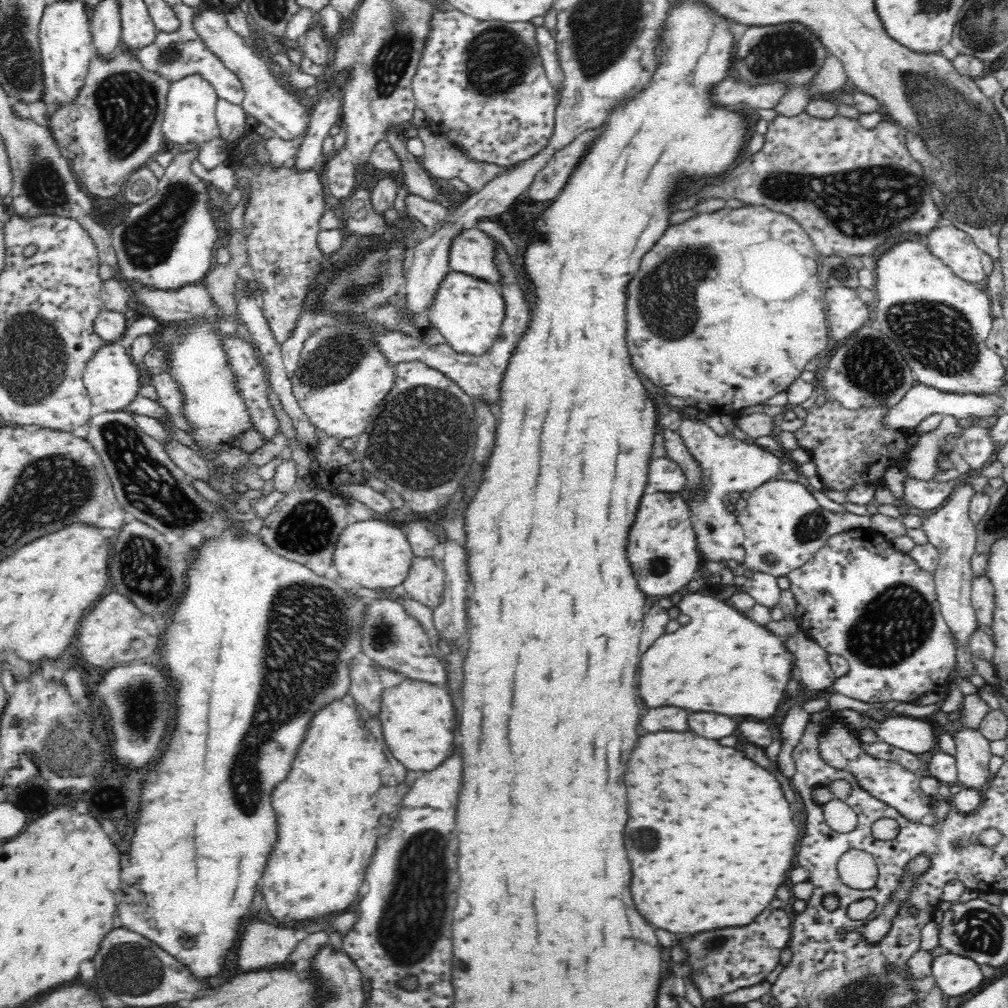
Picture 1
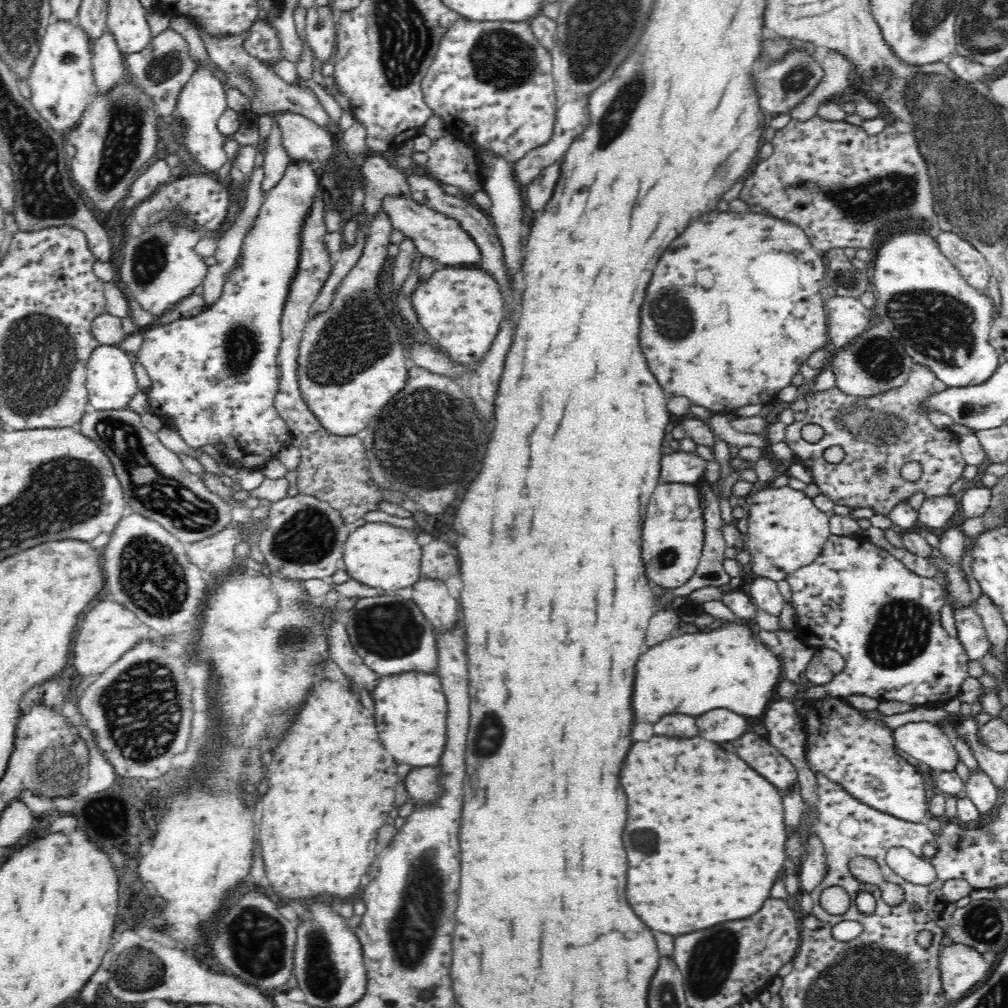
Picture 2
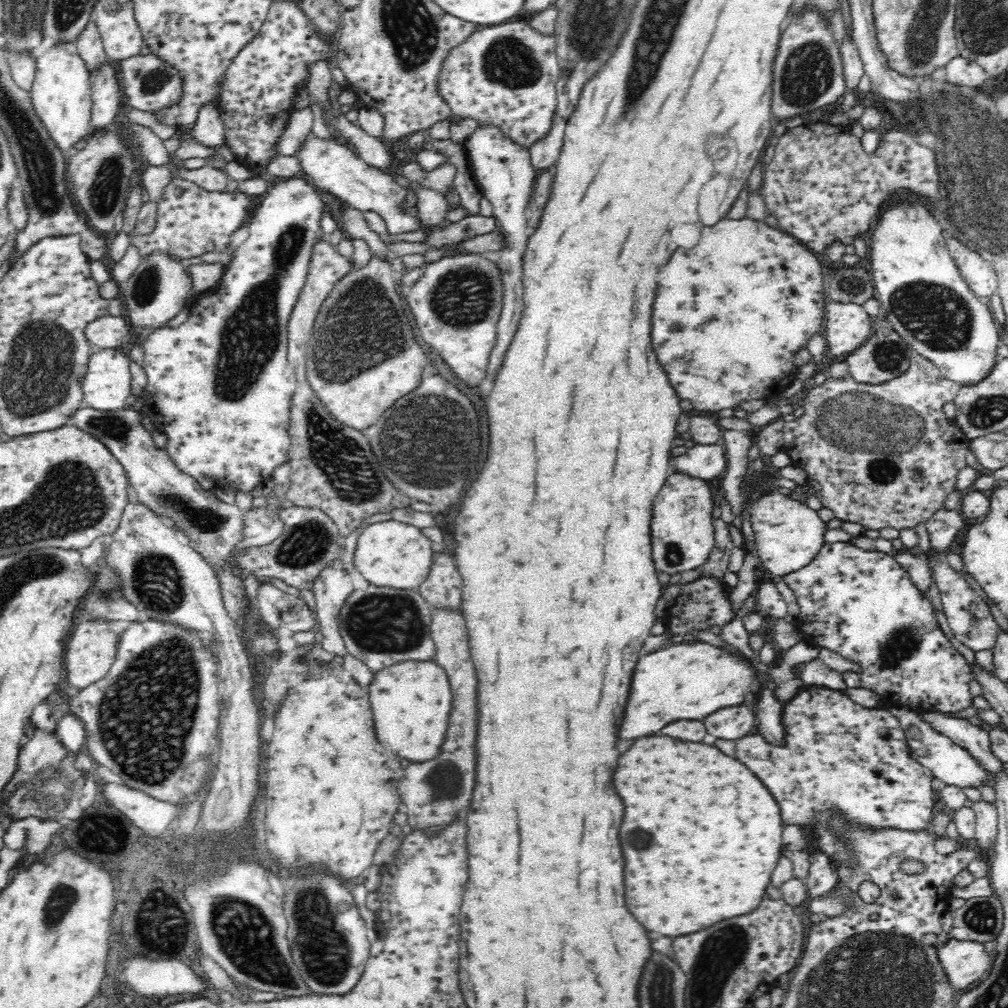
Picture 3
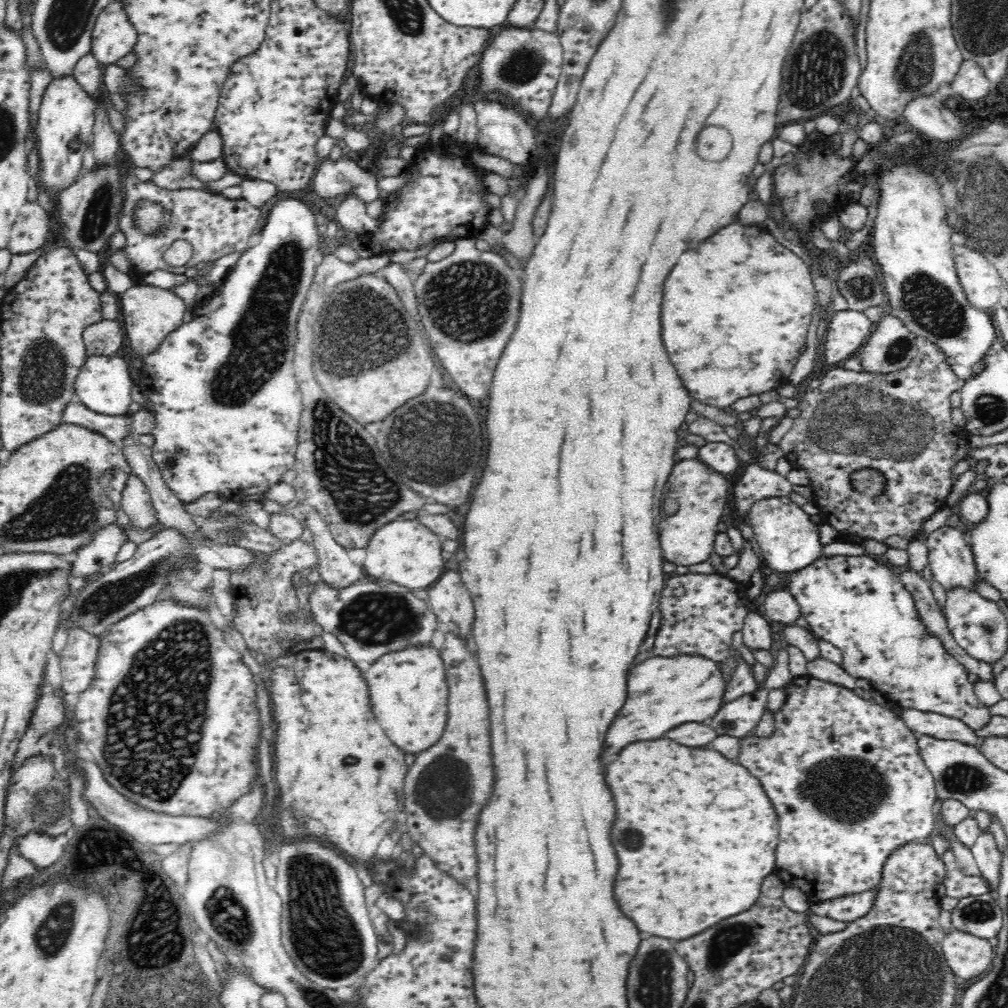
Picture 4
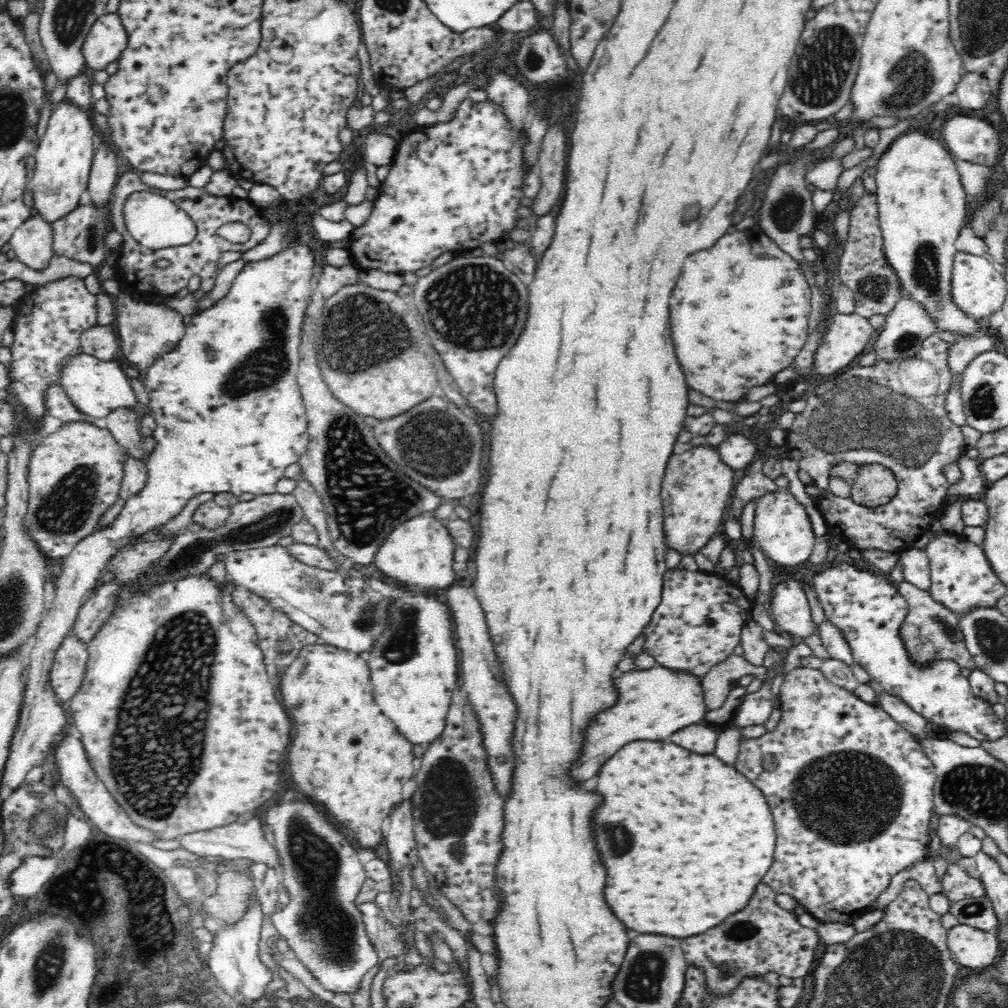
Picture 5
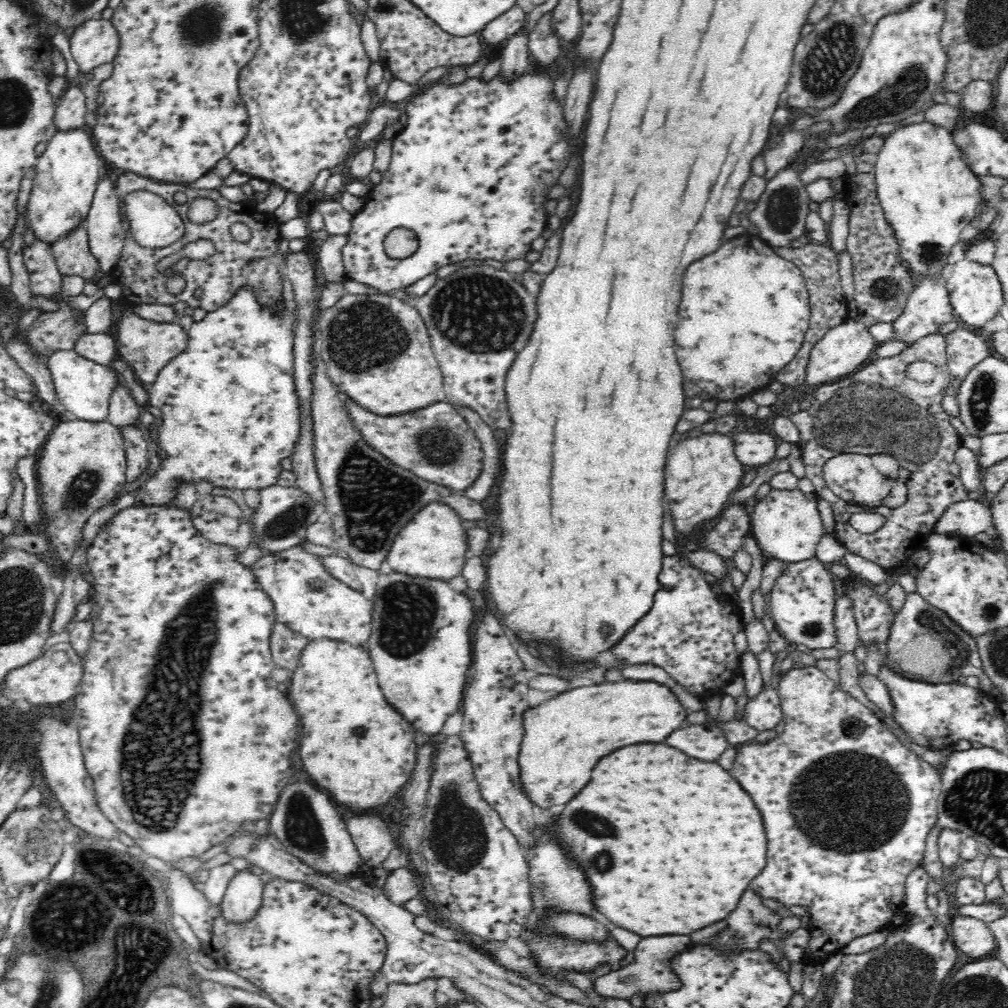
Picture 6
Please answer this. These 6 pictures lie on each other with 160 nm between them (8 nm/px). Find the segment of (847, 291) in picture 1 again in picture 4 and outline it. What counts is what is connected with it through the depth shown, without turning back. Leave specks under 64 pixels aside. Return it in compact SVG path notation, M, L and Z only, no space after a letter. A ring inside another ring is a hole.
M832 311L828 318L825 340L825 362L835 364L856 355L873 332L872 321L864 311Z

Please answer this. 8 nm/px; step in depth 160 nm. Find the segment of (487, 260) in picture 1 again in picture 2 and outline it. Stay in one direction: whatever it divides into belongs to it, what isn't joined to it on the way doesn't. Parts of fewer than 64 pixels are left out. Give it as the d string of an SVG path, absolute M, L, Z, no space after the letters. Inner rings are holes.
M384 196L381 208L388 211L392 228L396 227L396 229L400 229L405 235L412 238L416 248L423 255L430 255L438 259L441 266L483 268L480 247L457 220L421 205L413 198L406 200L401 196Z

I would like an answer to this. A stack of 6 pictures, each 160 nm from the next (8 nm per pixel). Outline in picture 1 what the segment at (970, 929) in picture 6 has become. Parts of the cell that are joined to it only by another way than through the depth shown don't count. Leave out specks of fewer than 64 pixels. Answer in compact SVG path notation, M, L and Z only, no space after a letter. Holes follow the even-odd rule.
M944 952L931 964L931 979L946 998L958 997L978 988L984 976L980 966L969 958Z

